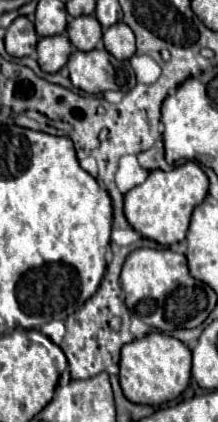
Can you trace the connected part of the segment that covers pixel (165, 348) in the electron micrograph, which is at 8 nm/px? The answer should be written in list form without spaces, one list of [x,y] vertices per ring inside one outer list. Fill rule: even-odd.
[[[152,332],[140,340],[128,342],[122,348],[120,386],[124,390],[124,396],[134,404],[158,406],[162,402],[178,398],[190,382],[190,372],[192,372],[192,352],[184,342],[172,336]]]

